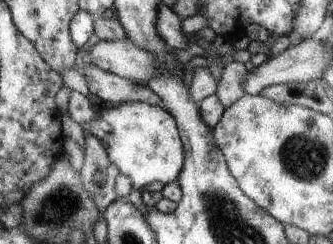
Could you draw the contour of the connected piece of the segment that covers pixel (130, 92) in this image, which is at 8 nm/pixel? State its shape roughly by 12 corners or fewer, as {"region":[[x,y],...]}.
{"region":[[83,66],[89,92],[100,102],[137,101],[163,108],[147,84]]}

